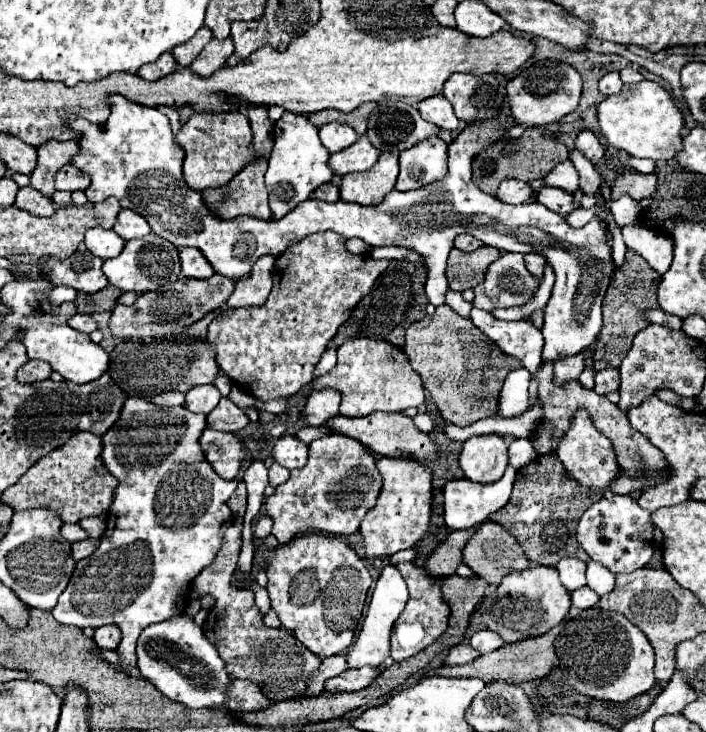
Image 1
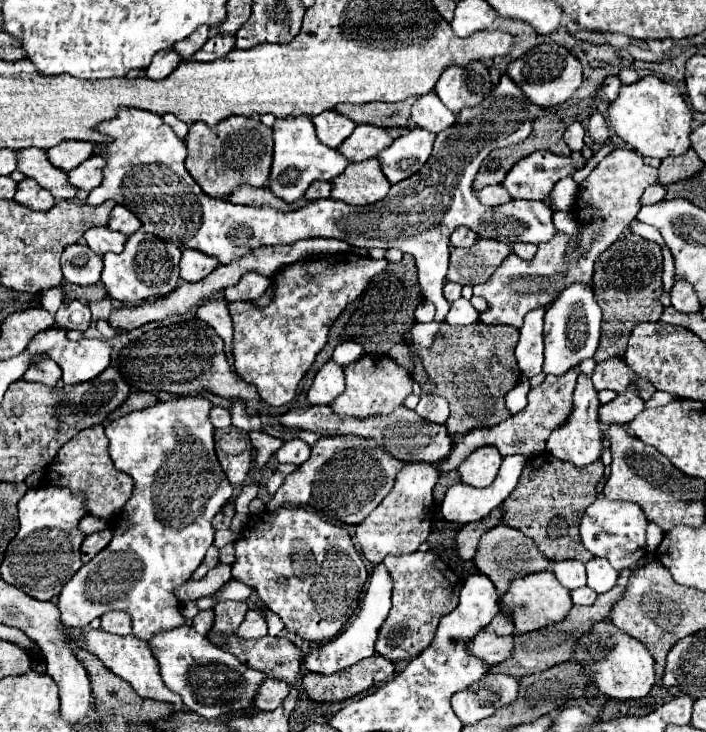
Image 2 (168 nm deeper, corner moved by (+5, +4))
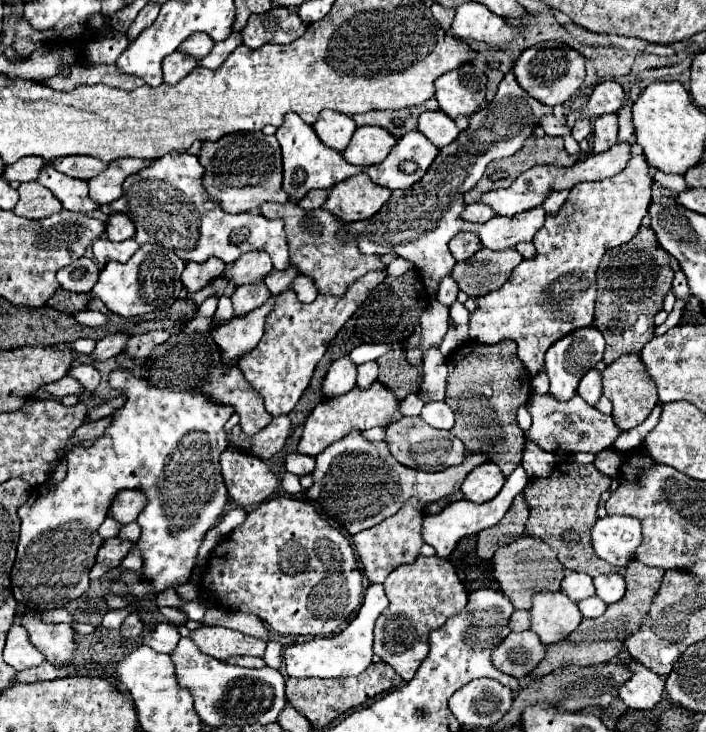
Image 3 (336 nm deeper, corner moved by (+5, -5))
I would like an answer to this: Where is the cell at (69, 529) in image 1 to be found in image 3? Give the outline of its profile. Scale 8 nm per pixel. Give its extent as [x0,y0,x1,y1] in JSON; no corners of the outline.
[98,517,124,539]

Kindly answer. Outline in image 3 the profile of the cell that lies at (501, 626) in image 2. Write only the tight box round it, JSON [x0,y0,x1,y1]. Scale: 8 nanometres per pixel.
[510,611,530,631]

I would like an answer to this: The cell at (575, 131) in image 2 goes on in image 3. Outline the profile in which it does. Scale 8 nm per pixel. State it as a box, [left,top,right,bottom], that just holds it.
[572,119,592,141]

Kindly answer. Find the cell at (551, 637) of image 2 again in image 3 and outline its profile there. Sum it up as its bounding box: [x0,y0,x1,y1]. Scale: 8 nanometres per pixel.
[530,561,662,679]

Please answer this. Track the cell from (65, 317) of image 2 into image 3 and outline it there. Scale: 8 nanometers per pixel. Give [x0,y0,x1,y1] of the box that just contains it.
[76,309,106,327]

